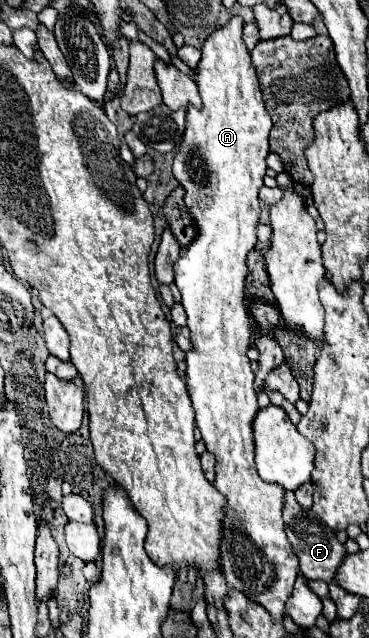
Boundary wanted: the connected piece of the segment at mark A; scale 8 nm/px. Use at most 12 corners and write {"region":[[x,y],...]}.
{"region":[[231,16],[173,176],[187,388],[225,496],[221,572],[275,622],[299,574],[253,460],[245,258],[271,116]]}

